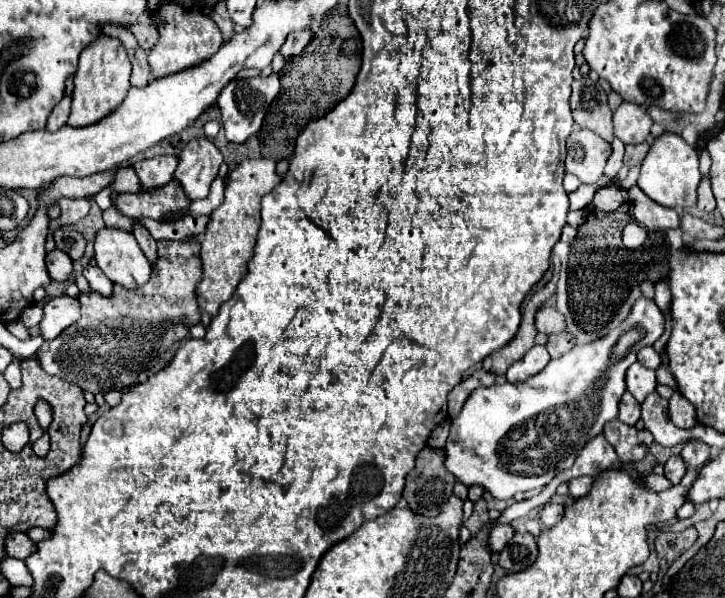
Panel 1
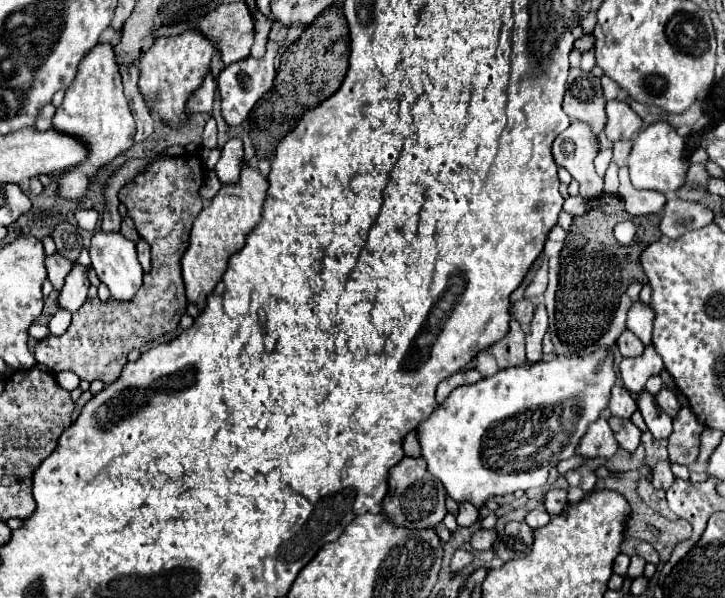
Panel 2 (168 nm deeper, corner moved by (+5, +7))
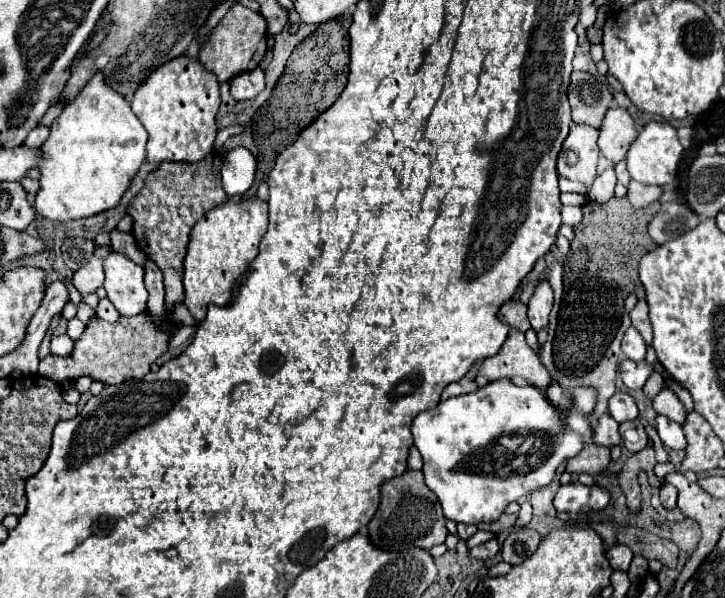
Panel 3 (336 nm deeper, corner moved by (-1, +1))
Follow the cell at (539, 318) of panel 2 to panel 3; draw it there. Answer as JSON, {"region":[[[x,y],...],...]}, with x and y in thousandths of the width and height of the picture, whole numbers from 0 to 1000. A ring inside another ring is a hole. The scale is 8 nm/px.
{"region":[[[746,470],[730,500],[730,537],[735,554],[746,554],[757,543],[757,523],[763,513],[763,487],[754,470]]]}

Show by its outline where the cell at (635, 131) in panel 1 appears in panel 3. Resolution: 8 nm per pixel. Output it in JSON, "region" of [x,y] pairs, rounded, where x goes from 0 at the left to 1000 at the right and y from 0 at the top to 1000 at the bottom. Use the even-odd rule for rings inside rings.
{"region":[[[843,179],[834,192],[829,226],[826,226],[826,249],[829,256],[851,273],[862,266],[868,242],[879,232],[879,216],[870,192],[857,179]]]}

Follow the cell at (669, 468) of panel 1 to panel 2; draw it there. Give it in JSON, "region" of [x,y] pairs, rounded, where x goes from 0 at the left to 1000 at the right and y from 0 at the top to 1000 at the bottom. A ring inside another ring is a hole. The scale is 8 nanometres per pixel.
{"region":[[[909,771],[906,781],[901,784],[901,801],[898,801],[901,814],[920,821],[928,804],[931,804],[931,794],[923,784],[923,771]]]}

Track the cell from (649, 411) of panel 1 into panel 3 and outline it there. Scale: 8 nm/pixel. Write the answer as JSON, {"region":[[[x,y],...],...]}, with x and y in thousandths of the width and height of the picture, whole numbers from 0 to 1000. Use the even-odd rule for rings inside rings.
{"region":[[[906,694],[906,724],[914,737],[917,747],[926,747],[926,751],[945,751],[948,737],[945,737],[945,727],[942,727],[942,717],[939,711],[934,711],[931,704],[914,697],[914,694]]]}

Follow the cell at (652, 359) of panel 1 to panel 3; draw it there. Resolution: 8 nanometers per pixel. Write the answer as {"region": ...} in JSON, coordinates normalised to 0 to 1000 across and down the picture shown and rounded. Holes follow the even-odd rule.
{"region":[[[876,547],[865,550],[859,574],[857,574],[857,587],[870,604],[887,604],[890,600],[890,570]]]}

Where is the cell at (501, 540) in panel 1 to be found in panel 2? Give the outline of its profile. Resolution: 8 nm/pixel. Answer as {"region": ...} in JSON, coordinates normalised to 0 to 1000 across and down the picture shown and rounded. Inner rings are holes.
{"region":[[[661,885],[650,898],[650,915],[658,918],[658,921],[674,921],[683,905],[686,905],[686,891],[680,885],[674,885],[674,888]]]}

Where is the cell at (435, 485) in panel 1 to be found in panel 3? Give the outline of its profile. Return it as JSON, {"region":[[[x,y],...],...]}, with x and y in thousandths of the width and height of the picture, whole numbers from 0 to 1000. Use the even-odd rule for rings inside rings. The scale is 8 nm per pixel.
{"region":[[[564,784],[556,794],[526,811],[526,844],[509,875],[509,898],[517,915],[534,921],[567,915],[594,918],[597,911],[614,905],[614,861],[608,858],[608,844],[603,844],[603,831],[597,831],[597,821],[592,821],[586,811],[581,788]]]}

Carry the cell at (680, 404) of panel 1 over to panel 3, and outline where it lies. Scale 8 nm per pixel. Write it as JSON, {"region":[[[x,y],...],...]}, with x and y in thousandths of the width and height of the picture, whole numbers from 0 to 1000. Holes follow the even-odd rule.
{"region":[[[914,651],[903,667],[901,667],[901,684],[909,691],[909,694],[917,694],[934,707],[942,707],[945,697],[948,697],[948,687],[942,681],[942,674],[923,654],[923,651]]]}

